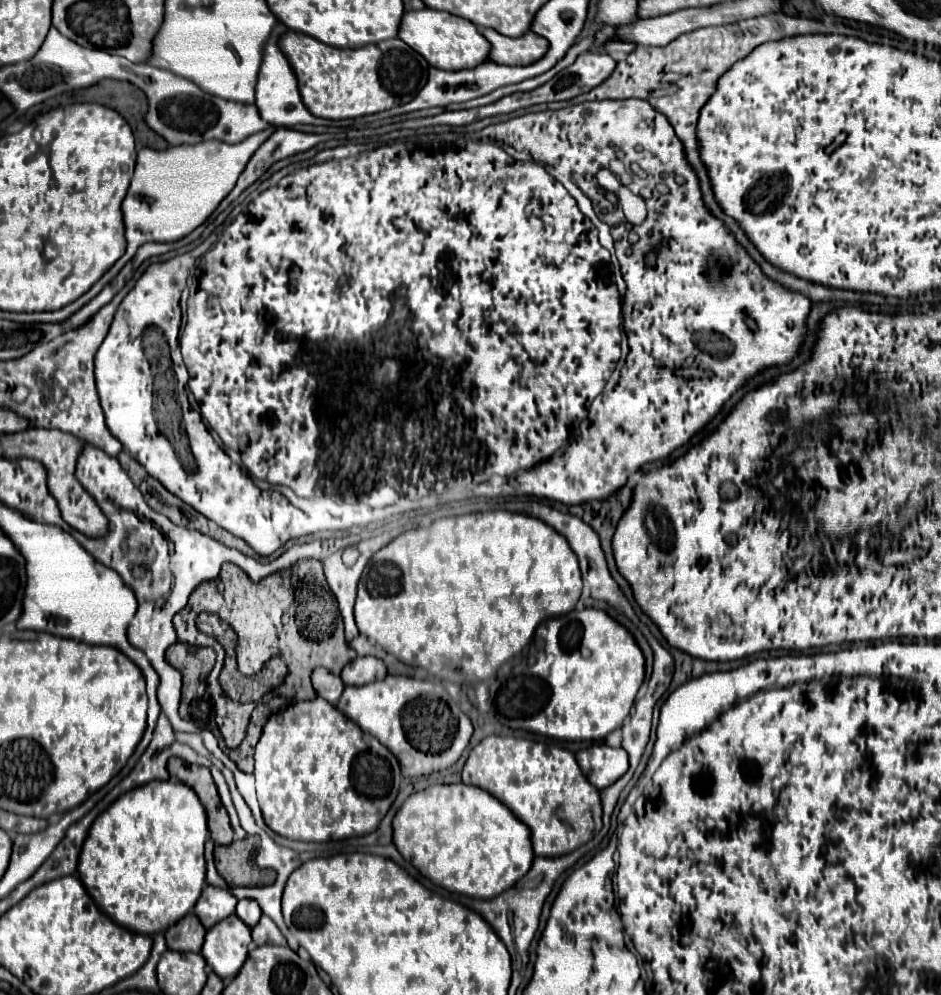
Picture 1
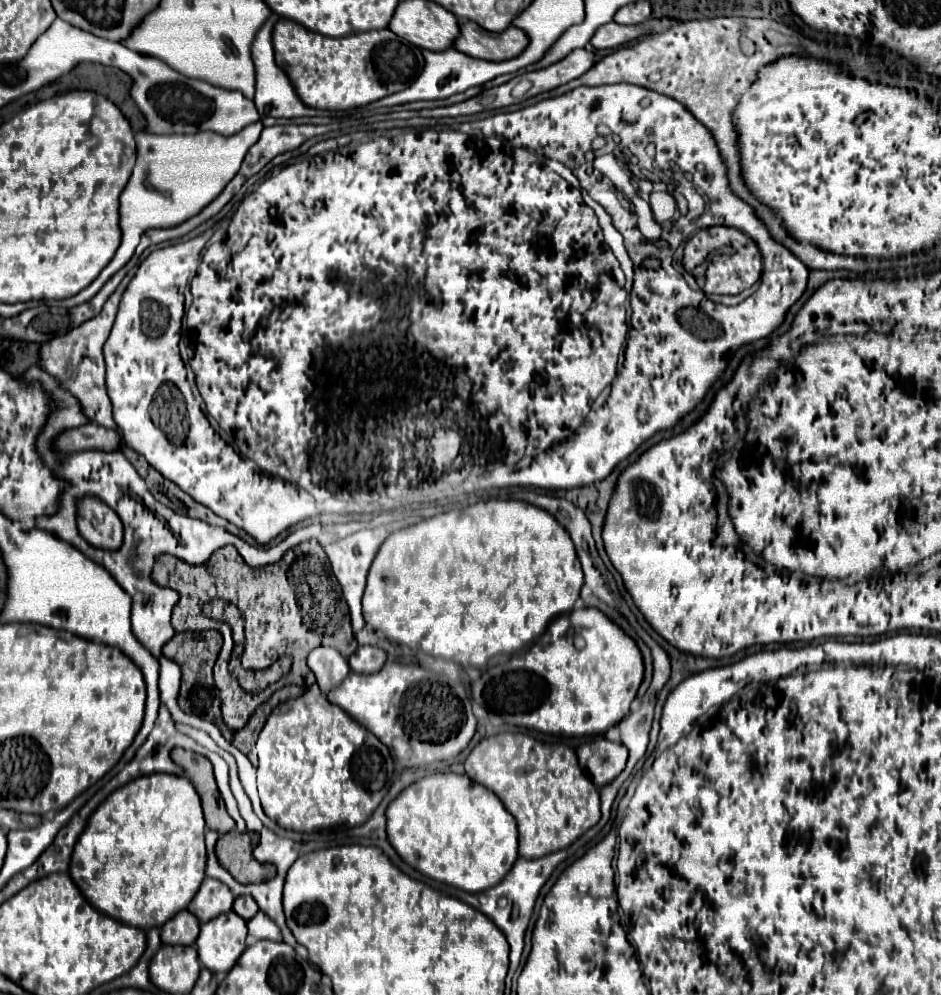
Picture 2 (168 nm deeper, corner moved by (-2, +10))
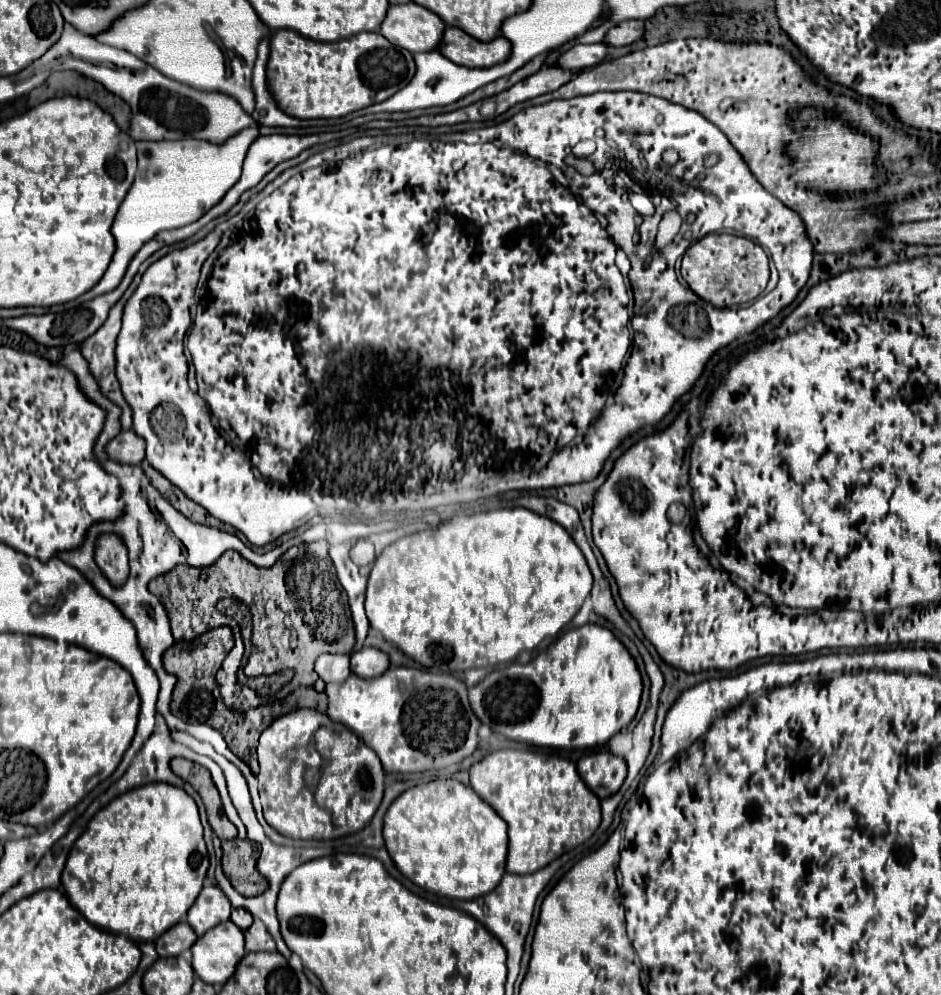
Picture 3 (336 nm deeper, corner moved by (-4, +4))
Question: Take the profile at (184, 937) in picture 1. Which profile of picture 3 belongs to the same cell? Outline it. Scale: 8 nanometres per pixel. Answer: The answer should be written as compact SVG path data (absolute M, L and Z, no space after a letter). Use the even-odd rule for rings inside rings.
M180 922L180 924L176 924L174 928L170 928L168 932L164 932L156 940L156 952L158 952L160 958L162 956L180 956L194 942L196 942L194 930L186 922Z

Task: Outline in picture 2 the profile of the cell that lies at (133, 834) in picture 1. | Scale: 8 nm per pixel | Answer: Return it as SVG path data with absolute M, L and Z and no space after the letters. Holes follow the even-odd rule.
M150 774L114 790L94 810L74 846L68 874L98 912L128 926L150 930L164 926L168 918L188 906L204 880L204 868L204 816L196 788L186 776Z

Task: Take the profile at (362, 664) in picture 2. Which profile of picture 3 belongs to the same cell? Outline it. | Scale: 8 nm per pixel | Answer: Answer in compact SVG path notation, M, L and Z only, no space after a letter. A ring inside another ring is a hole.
M362 648L350 656L350 668L360 678L382 676L388 668L388 656L378 648Z

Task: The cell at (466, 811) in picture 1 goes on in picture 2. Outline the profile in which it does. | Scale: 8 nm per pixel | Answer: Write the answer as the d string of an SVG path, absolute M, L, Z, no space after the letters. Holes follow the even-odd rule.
M432 774L410 784L400 796L388 806L388 840L404 862L422 874L458 886L466 892L480 892L496 886L504 874L518 860L518 826L514 816L502 806L500 798L486 786L472 782L466 774Z

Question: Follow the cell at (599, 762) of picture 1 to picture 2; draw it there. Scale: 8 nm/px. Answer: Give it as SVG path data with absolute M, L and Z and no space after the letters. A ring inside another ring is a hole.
M598 738L578 746L576 754L580 768L598 788L612 782L624 770L628 760L626 746L608 738Z

